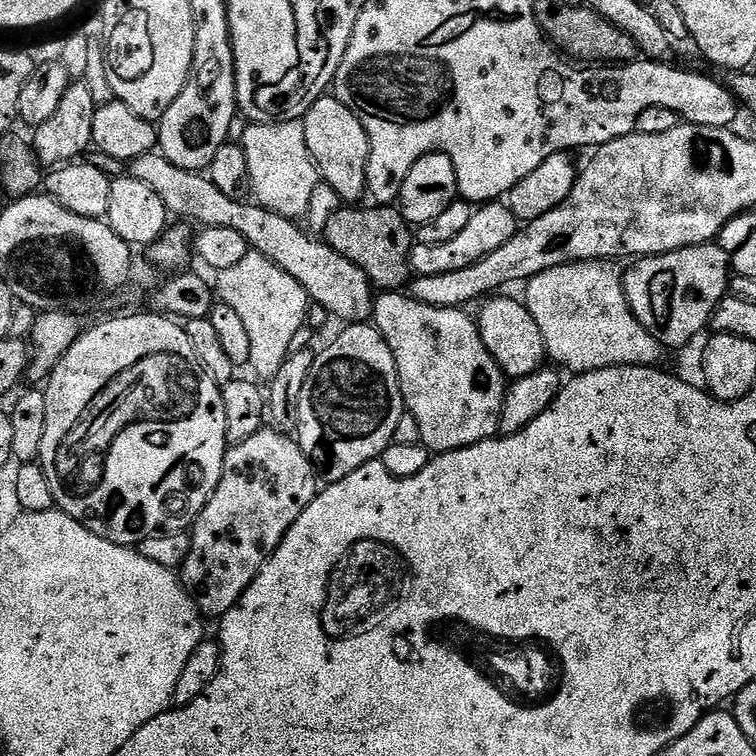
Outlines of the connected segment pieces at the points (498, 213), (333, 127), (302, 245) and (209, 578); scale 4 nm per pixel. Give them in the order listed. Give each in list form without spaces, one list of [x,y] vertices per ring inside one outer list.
[[[489,202],[479,205],[473,211],[466,230],[462,230],[462,234],[450,238],[450,242],[446,242],[442,246],[422,246],[413,243],[408,259],[409,269],[416,276],[450,274],[454,270],[462,270],[482,258],[486,258],[486,254],[494,254],[494,250],[498,250],[498,246],[506,246],[506,242],[510,242],[510,238],[516,231],[518,231],[518,221],[507,203]]]
[[[325,94],[310,106],[303,119],[306,144],[313,162],[319,168],[323,183],[330,185],[341,201],[356,202],[366,192],[366,166],[368,165],[368,135],[350,111],[335,95]]]
[[[159,150],[142,154],[142,158],[134,158],[130,162],[130,174],[138,178],[138,182],[143,182],[147,188],[154,190],[158,198],[162,198],[162,206],[166,206],[169,217],[181,216],[184,219],[181,221],[206,228],[222,226],[238,230],[238,234],[246,238],[251,251],[261,252],[266,258],[270,258],[270,262],[286,270],[290,278],[304,287],[309,301],[313,305],[324,307],[329,317],[336,319],[337,316],[343,322],[372,320],[374,286],[368,281],[364,271],[354,266],[354,262],[342,258],[342,254],[338,254],[323,239],[309,234],[303,227],[300,229],[300,224],[295,219],[272,212],[256,202],[243,204],[240,201],[242,199],[227,196],[222,190],[218,190],[218,186],[207,175],[174,166],[174,162],[167,160]]]
[[[271,426],[261,428],[254,438],[229,447],[224,459],[224,473],[206,506],[198,514],[190,529],[192,549],[182,569],[184,587],[196,601],[196,608],[205,618],[223,618],[224,615],[246,594],[246,590],[258,578],[262,566],[278,550],[282,538],[298,522],[302,510],[314,502],[318,491],[318,469],[299,443],[289,433],[277,432]]]

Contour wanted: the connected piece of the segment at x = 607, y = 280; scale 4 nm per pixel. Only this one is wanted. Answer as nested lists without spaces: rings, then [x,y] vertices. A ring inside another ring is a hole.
[[[581,260],[575,264],[554,266],[550,270],[546,270],[542,274],[538,274],[537,276],[532,277],[531,280],[527,281],[525,288],[528,289],[525,290],[524,296],[522,295],[522,302],[528,307],[530,314],[534,314],[534,322],[538,322],[538,330],[542,330],[542,342],[548,351],[547,359],[551,361],[553,365],[559,366],[561,369],[569,368],[569,373],[579,374],[581,372],[593,372],[594,370],[617,368],[618,366],[626,366],[627,364],[656,366],[661,363],[659,360],[666,355],[664,345],[659,344],[659,342],[657,342],[657,340],[644,329],[642,322],[638,322],[638,318],[630,310],[628,299],[624,293],[624,278],[621,269],[616,269],[614,265],[615,263],[607,260]]]

